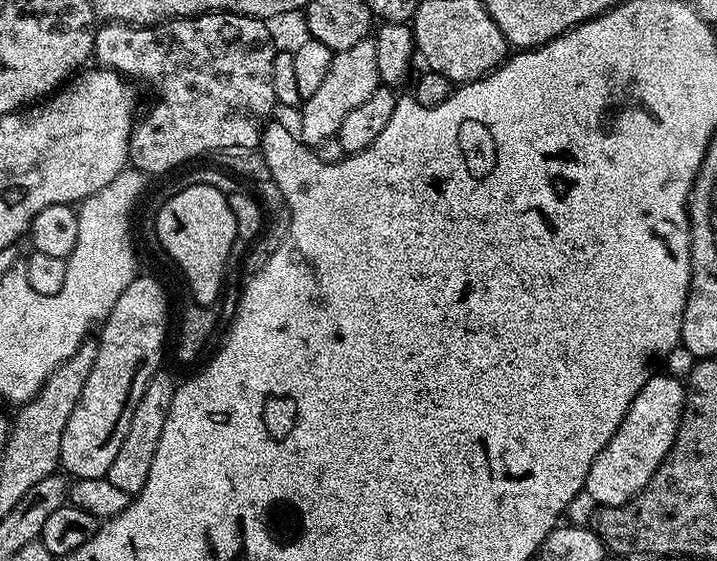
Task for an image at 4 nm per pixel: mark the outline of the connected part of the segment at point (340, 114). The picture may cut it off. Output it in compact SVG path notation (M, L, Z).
M375 39L363 40L355 46L350 46L350 50L335 53L322 87L307 96L299 109L299 112L301 111L300 128L298 127L300 139L309 146L315 146L326 142L326 138L337 135L342 121L348 117L350 110L362 106L362 102L366 102L366 98L370 98L370 94L374 94L379 87L381 83Z

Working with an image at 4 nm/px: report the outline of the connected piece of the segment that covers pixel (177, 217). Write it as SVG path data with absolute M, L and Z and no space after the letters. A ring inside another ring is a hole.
M184 184L180 193L174 194L165 204L157 207L154 213L156 213L156 236L160 239L165 254L180 267L180 272L184 275L189 290L192 291L191 299L201 305L215 305L226 288L224 271L230 267L228 255L236 237L234 214L230 214L227 195L220 193L214 186Z

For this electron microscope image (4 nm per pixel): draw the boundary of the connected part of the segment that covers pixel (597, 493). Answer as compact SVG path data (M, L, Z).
M654 374L648 379L634 402L630 402L630 410L626 410L626 418L614 430L614 438L606 442L598 458L594 458L590 474L586 474L584 492L593 500L593 505L609 508L625 504L643 490L674 442L683 409L684 384L677 377Z

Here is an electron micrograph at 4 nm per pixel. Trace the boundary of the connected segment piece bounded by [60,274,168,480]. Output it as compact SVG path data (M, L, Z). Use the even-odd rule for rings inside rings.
M137 275L118 294L118 302L104 317L99 332L94 370L90 370L90 378L82 386L82 398L78 398L78 406L74 406L74 414L62 430L60 468L78 480L108 475L110 462L118 455L126 430L130 430L134 406L138 406L146 382L161 367L164 339L168 336L168 296L163 286L152 276Z

